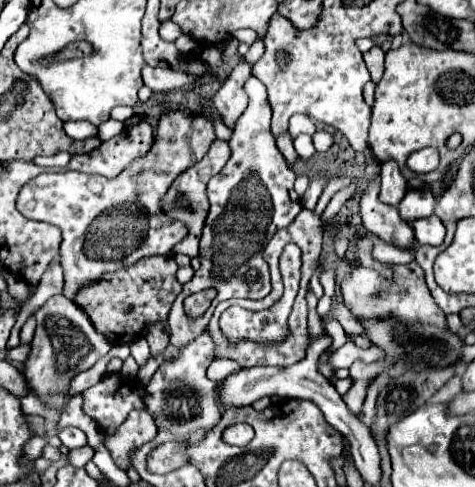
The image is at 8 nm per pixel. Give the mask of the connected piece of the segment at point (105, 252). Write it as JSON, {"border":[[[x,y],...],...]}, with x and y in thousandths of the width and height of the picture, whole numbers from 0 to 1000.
{"border":[[[358,226],[333,242],[328,267],[324,267],[324,296],[303,316],[291,320],[265,341],[244,366],[232,370],[206,370],[206,361],[177,361],[173,386],[156,386],[156,353],[135,357],[84,357],[63,378],[55,378],[38,402],[38,431],[63,448],[63,452],[88,452],[118,460],[131,472],[131,505],[126,505],[126,546],[135,554],[135,595],[131,604],[156,620],[160,604],[198,579],[215,571],[223,559],[244,559],[261,550],[265,542],[278,546],[299,530],[316,526],[358,526],[366,501],[383,497],[396,480],[396,464],[387,456],[375,456],[341,431],[337,415],[345,398],[354,394],[358,378],[404,337],[429,324],[446,292],[455,287],[451,255],[434,238],[408,238],[392,226]]]}

